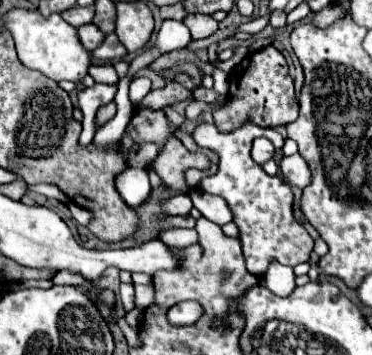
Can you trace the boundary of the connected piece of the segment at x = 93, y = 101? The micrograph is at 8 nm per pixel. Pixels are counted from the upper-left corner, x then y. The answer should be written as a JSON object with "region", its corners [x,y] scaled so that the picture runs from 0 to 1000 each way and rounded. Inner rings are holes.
{"region":[[[258,234],[253,245],[231,245],[220,256],[210,256],[210,296],[226,318],[226,363],[220,363],[220,380],[215,380],[215,408],[237,408],[247,403],[253,392],[253,375],[263,363],[258,352],[258,313],[306,285],[306,268],[312,268],[312,239],[269,239]]]}

